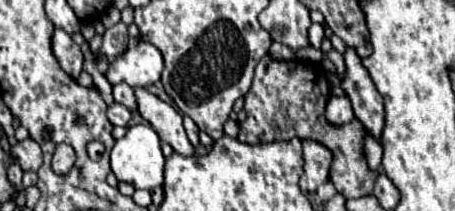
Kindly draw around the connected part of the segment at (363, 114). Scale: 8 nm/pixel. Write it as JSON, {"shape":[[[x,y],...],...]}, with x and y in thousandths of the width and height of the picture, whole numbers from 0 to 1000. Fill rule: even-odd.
{"shape":[[[767,227],[758,246],[758,303],[763,303],[763,351],[749,379],[749,408],[776,493],[776,531],[785,569],[829,673],[837,673],[837,626],[846,588],[837,455],[829,445],[829,417],[820,408],[811,351],[802,351],[802,322],[793,313],[793,275],[776,256],[776,237]]]}

